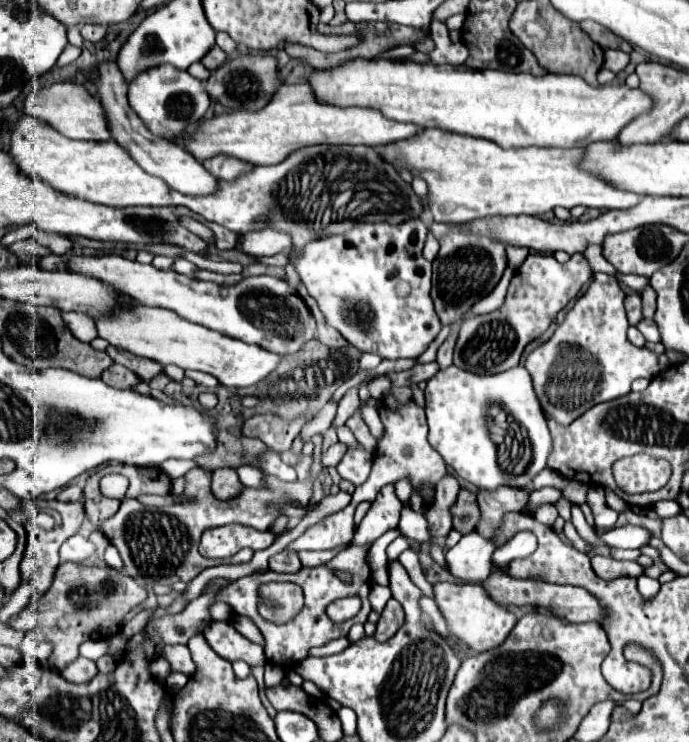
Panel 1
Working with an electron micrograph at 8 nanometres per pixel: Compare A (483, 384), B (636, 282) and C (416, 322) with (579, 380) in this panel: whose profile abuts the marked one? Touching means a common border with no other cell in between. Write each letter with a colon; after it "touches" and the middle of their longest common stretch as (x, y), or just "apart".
A: touches (534, 389)
B: touches (617, 280)
C: apart

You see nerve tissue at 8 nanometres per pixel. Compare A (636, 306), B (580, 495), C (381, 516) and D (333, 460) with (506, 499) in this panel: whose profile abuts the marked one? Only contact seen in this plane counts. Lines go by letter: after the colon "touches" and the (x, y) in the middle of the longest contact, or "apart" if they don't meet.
A: apart
B: apart
C: apart
D: apart

